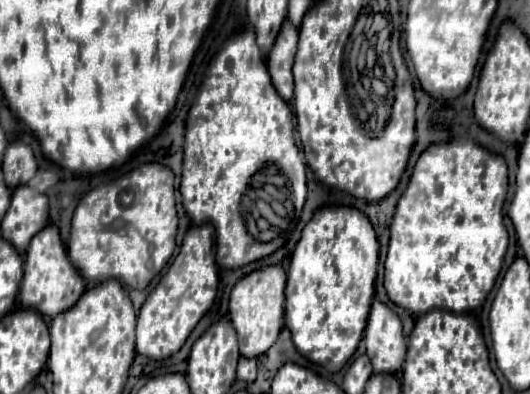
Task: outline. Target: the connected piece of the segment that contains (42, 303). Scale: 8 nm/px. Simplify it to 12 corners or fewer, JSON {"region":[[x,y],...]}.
{"region":[[55,226],[25,254],[21,306],[55,318],[85,290]]}

